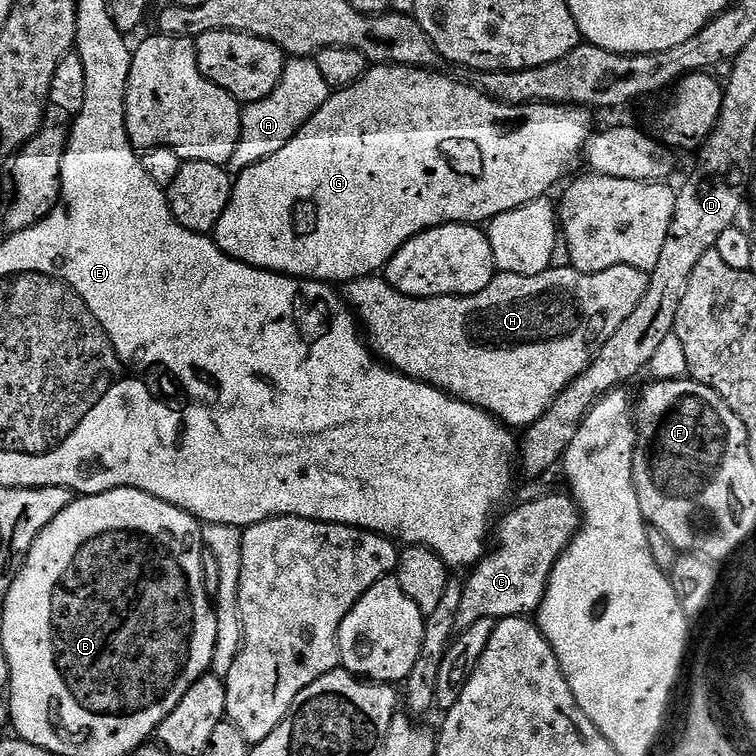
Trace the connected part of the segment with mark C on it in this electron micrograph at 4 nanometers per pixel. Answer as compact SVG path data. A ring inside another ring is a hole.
M568 494L540 496L506 513L504 521L495 525L490 551L467 573L464 580L457 629L474 626L474 622L482 618L495 621L505 616L528 618L539 612L550 574L558 558L580 531L581 523L580 505Z

